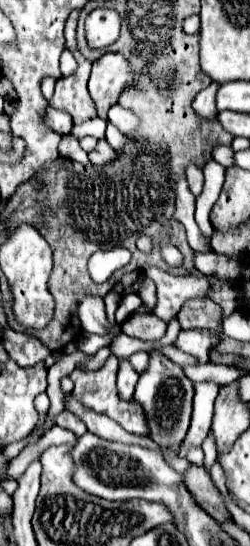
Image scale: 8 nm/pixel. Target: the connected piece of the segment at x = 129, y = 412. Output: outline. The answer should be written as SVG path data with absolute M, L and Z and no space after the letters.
M112 355L98 371L86 371L86 369L80 369L76 367L72 373L70 373L70 379L74 381L74 391L72 395L78 397L88 409L96 411L96 413L104 413L108 415L110 419L114 419L116 423L120 423L128 433L134 433L134 435L148 435L148 425L146 425L146 417L142 413L142 407L136 403L136 401L122 401L116 393L116 373L118 373L118 359Z

